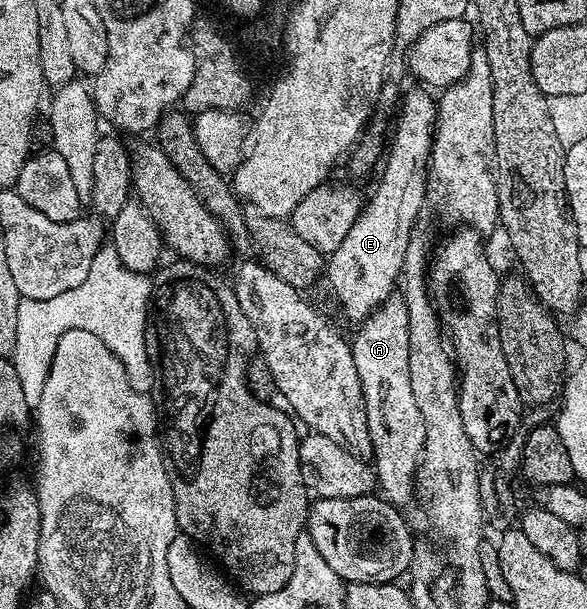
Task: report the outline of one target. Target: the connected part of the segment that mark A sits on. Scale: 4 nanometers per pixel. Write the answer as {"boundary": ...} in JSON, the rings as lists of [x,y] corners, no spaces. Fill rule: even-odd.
{"boundary":[[[392,295],[369,317],[360,322],[358,331],[351,337],[351,348],[355,359],[355,371],[359,371],[359,383],[361,394],[365,400],[365,414],[367,415],[367,427],[373,444],[371,464],[377,474],[377,485],[383,494],[384,500],[391,505],[405,507],[409,500],[415,497],[415,478],[417,464],[423,455],[423,443],[425,442],[425,428],[423,427],[423,415],[419,415],[419,406],[415,403],[415,394],[411,392],[411,371],[409,370],[409,320],[407,319],[407,303],[404,297]]]}

